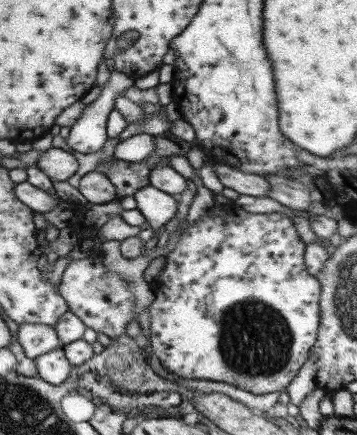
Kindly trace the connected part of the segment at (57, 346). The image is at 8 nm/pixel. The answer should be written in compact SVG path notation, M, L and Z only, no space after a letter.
M18 323L18 343L28 358L61 350L64 345L57 338L56 329L46 324Z

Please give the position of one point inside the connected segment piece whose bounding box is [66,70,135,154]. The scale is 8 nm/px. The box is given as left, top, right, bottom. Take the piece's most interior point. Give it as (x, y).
(88, 134)

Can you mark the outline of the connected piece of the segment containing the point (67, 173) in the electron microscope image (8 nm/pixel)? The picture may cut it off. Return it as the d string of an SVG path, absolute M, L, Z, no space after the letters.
M50 148L40 154L37 166L53 181L68 180L79 167L75 156L60 148Z

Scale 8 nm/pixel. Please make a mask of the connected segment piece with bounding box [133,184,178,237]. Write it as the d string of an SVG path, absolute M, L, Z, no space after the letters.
M150 184L140 188L133 196L137 202L136 208L144 214L156 237L164 225L178 212L178 201L172 195Z

